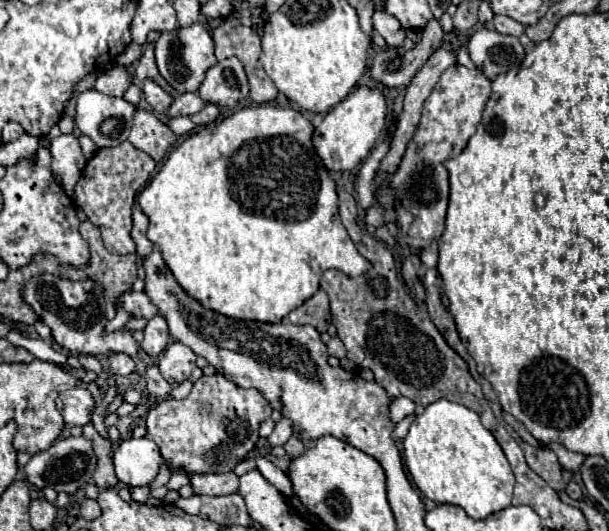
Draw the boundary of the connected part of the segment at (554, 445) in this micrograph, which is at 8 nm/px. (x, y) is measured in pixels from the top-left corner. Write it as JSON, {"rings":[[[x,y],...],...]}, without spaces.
{"rings":[[[550,442],[550,444],[546,444],[546,448],[550,448],[550,450],[557,455],[561,467],[564,470],[572,471],[574,474],[573,480],[581,484],[582,478],[579,469],[586,459],[586,456],[580,453],[571,452],[562,446],[562,444],[558,444],[558,442]]]}

